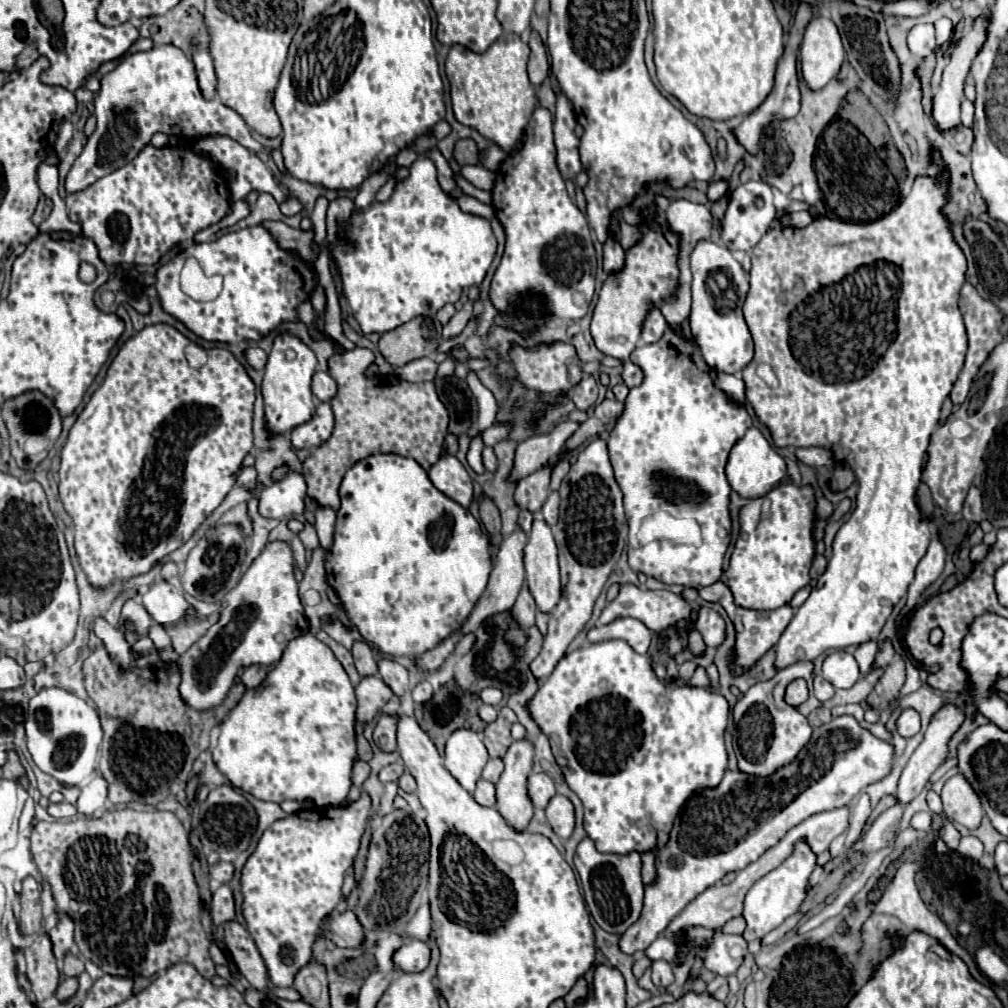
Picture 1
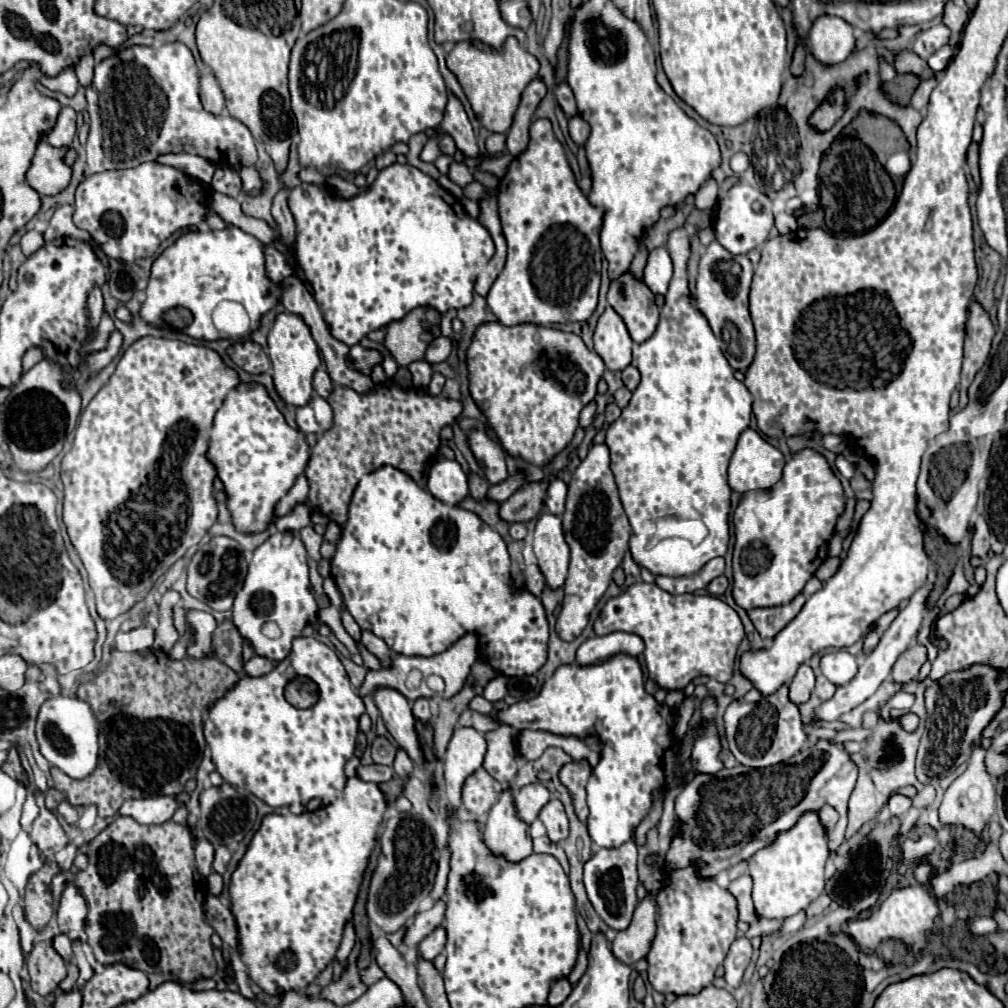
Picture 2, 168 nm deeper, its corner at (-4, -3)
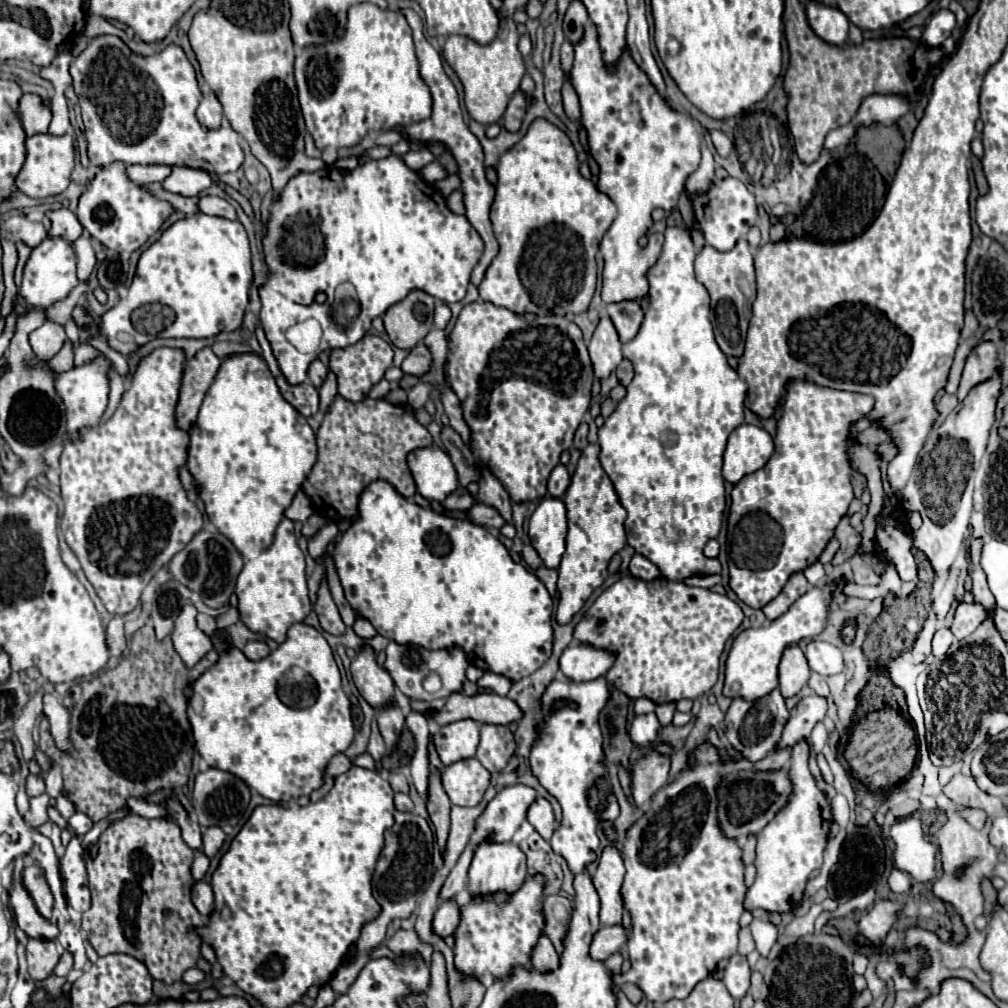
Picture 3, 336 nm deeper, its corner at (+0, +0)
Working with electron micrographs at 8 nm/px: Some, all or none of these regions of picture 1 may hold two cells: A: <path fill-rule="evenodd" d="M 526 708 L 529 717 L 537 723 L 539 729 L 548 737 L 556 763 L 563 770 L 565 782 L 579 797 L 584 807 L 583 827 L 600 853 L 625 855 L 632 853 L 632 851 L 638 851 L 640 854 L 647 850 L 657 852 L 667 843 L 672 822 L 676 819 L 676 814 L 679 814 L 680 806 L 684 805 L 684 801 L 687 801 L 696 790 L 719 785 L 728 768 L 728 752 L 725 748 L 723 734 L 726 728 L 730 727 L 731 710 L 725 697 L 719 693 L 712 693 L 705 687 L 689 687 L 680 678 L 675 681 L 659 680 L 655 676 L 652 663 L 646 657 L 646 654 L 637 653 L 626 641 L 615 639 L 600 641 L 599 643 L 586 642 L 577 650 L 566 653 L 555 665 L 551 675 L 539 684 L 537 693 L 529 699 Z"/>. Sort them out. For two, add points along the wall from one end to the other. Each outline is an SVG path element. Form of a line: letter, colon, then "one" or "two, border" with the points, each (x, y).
A: one

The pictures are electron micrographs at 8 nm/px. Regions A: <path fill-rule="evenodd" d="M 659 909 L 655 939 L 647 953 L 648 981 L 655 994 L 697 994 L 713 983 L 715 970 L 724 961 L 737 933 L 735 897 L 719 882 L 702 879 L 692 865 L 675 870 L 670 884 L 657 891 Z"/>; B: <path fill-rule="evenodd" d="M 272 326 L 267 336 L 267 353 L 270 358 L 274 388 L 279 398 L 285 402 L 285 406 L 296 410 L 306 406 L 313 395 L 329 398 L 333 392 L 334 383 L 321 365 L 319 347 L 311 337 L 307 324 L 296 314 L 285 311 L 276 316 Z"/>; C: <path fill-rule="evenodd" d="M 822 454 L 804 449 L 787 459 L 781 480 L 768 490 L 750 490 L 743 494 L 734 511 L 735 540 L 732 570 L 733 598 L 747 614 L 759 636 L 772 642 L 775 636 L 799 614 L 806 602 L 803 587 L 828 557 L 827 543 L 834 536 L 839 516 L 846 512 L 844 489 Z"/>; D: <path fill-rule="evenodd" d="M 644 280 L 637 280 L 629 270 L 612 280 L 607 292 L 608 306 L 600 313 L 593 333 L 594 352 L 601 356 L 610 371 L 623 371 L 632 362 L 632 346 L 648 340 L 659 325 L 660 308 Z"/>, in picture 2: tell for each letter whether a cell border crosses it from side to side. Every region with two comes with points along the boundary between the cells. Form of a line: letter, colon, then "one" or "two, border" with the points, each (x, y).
A: one
B: two, border (321, 366), (314, 372), (312, 377), (314, 394)
C: two, border (801, 593), (798, 593), (782, 605), (752, 608), (747, 611)
D: two, border (609, 304), (626, 325), (630, 338), (634, 342)

